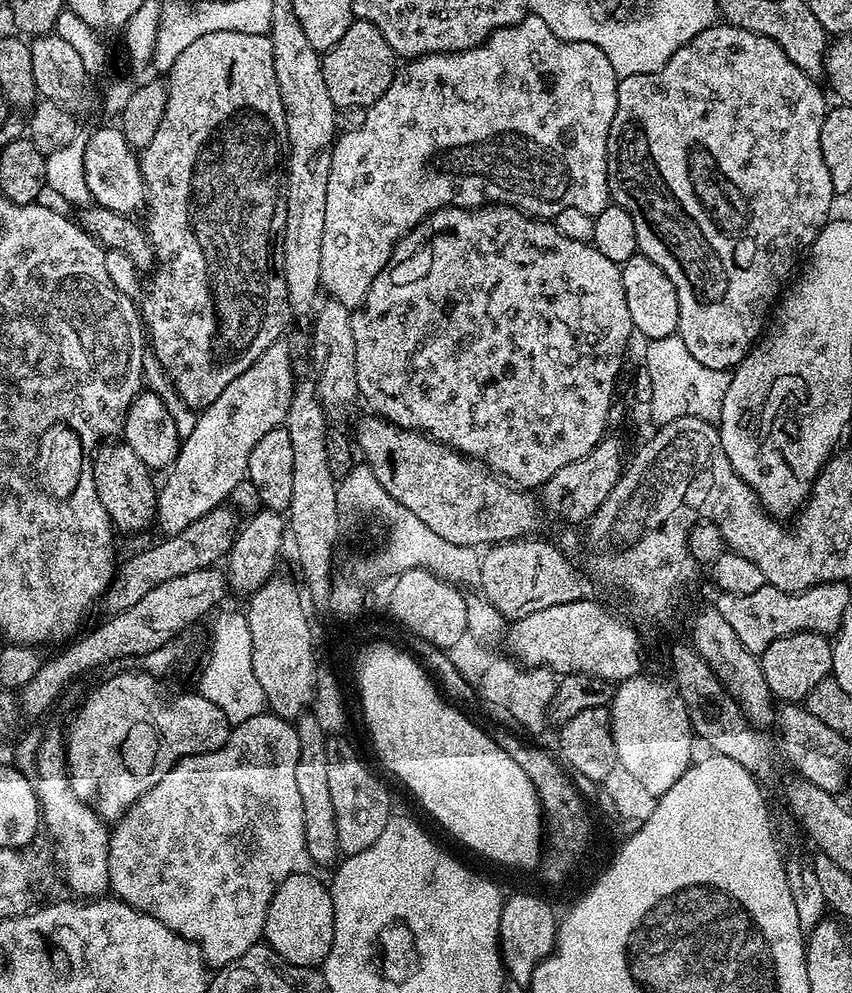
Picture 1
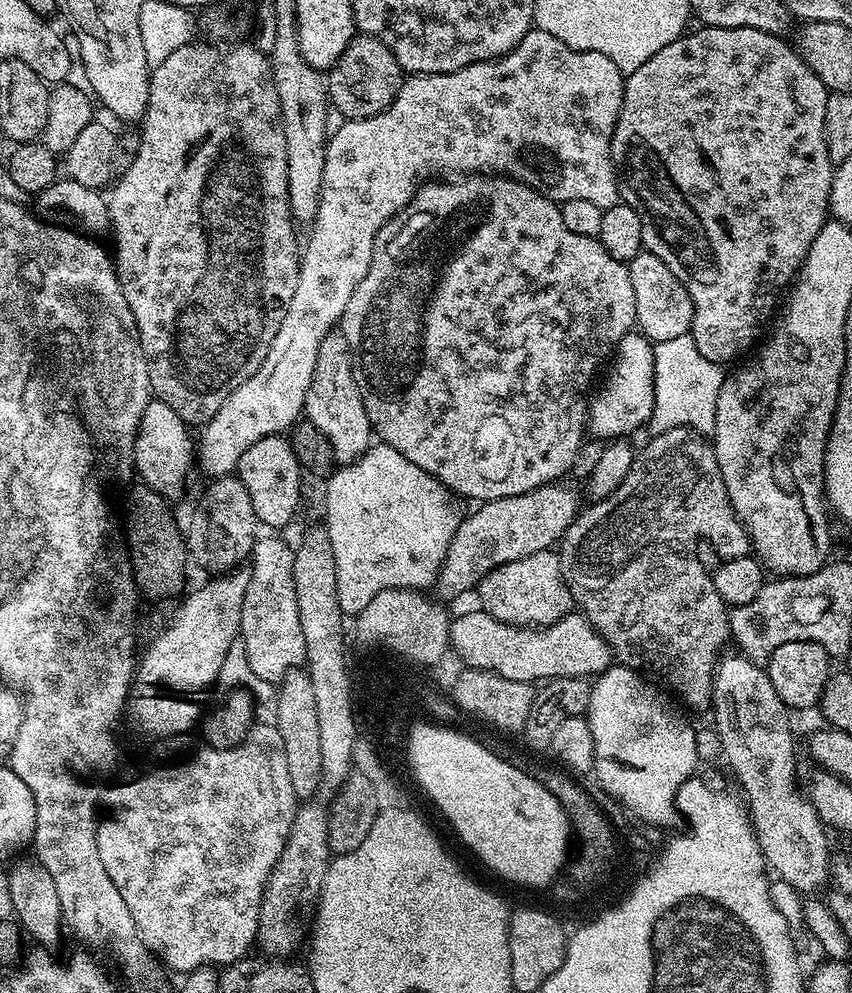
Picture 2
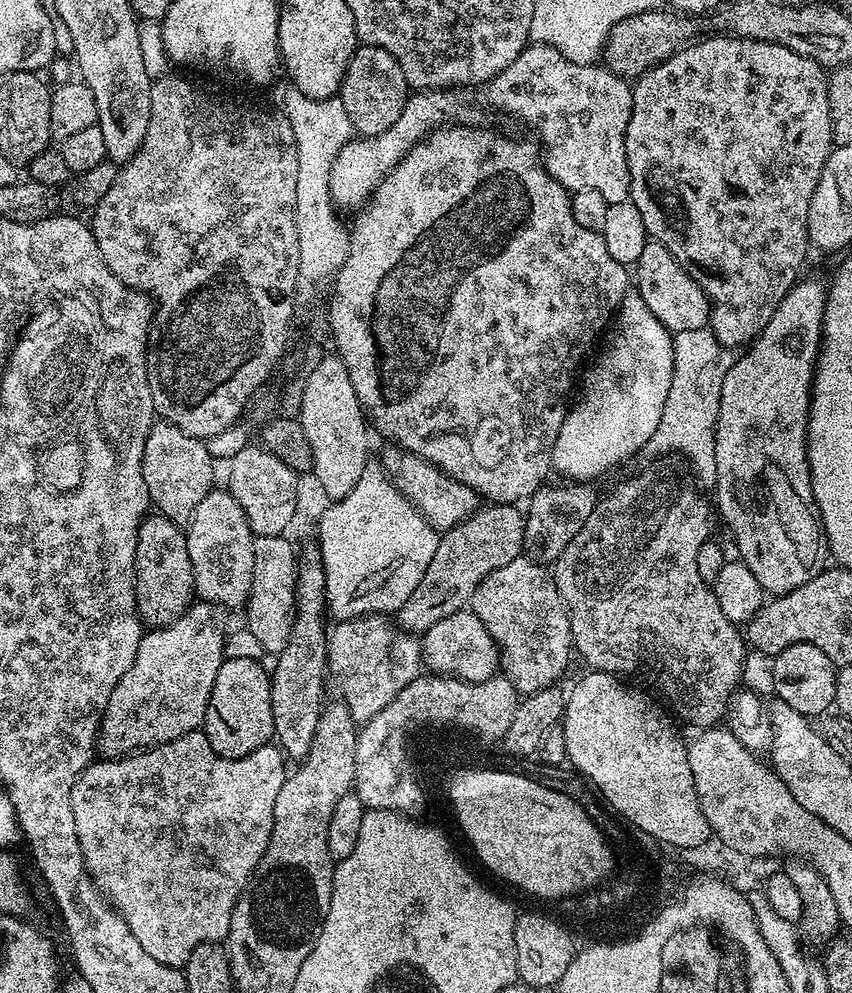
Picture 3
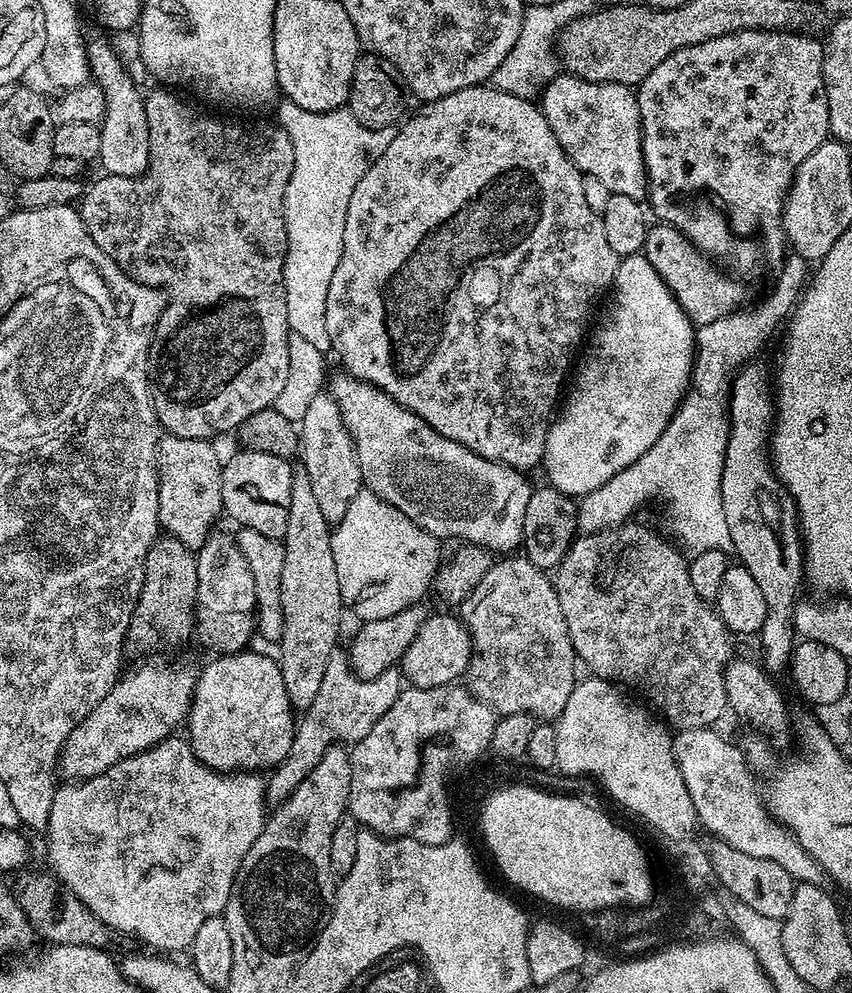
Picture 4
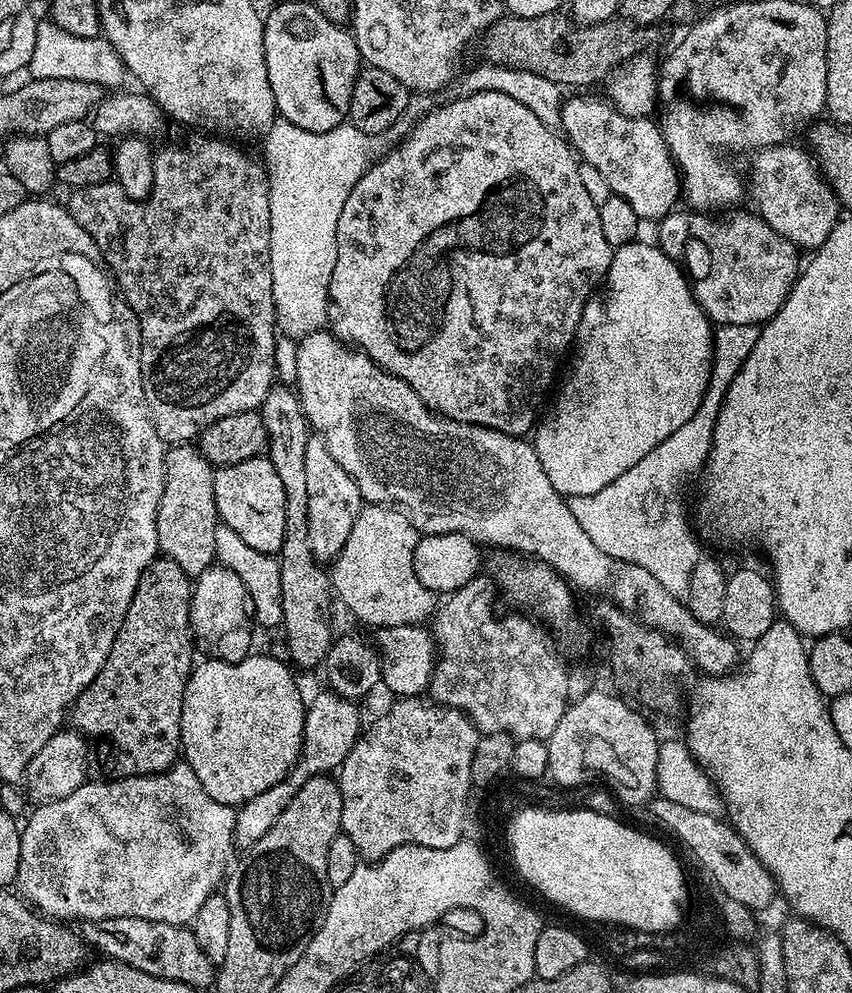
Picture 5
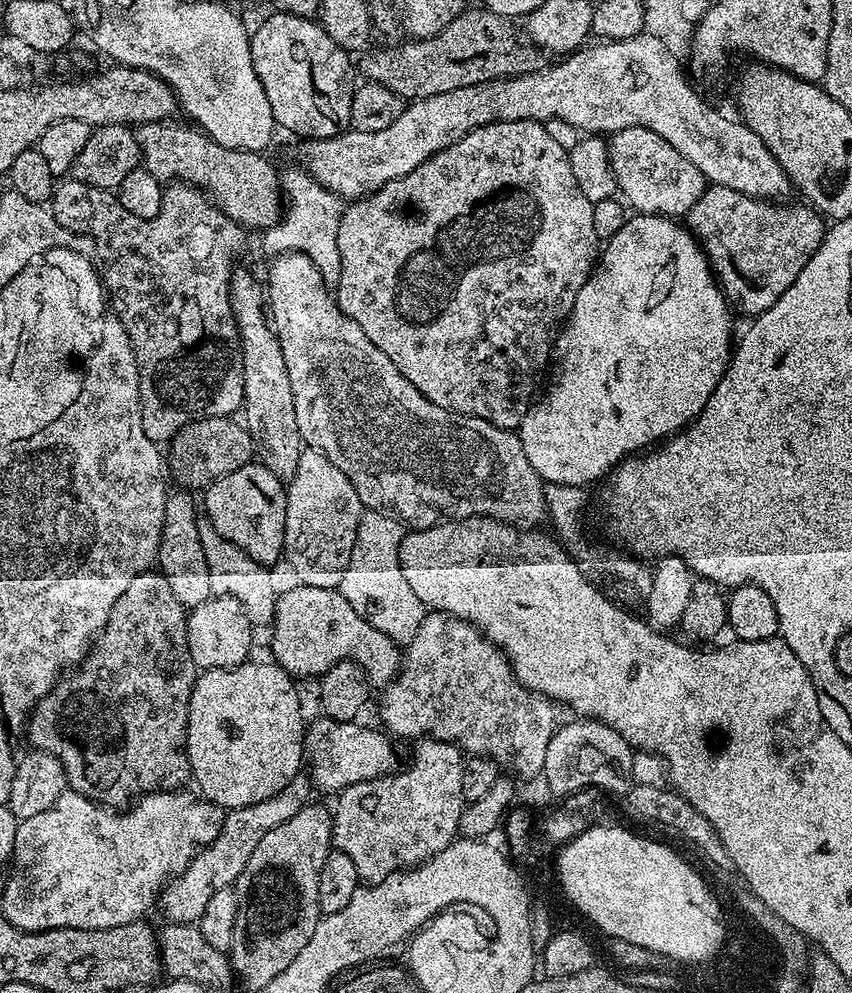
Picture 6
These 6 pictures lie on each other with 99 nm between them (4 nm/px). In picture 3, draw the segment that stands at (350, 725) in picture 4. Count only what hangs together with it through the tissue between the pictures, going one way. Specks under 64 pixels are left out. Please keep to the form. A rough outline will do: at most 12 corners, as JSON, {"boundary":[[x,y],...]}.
{"boundary":[[384,614],[341,620],[326,672],[366,722],[421,675],[422,644]]}

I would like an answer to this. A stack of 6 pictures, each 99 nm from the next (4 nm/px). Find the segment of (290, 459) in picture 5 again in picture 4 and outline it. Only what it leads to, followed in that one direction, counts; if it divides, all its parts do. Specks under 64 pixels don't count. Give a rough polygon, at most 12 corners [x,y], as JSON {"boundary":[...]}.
{"boundary":[[303,466],[282,541],[282,683],[308,708],[346,612]]}

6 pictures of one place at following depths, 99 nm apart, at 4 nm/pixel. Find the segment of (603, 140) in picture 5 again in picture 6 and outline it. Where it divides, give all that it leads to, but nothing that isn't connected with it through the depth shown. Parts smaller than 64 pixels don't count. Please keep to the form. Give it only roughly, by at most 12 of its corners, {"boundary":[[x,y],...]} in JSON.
{"boundary":[[654,130],[607,145],[637,213],[684,218],[706,181]]}

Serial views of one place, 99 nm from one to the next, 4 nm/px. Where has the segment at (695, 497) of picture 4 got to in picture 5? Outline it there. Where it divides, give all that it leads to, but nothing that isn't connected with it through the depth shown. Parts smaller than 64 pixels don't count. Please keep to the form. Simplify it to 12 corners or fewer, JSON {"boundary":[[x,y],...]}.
{"boundary":[[719,325],[694,418],[598,494],[568,500],[602,554],[675,596],[702,558],[680,487],[760,328]]}

